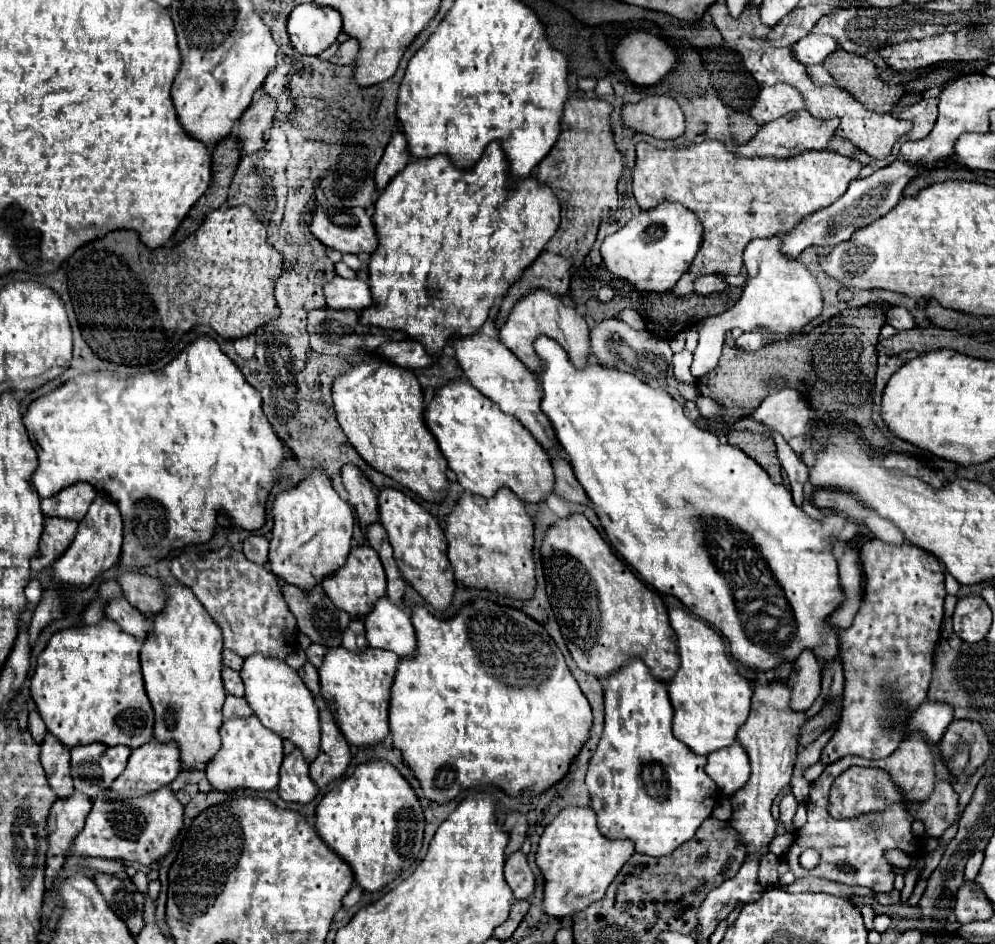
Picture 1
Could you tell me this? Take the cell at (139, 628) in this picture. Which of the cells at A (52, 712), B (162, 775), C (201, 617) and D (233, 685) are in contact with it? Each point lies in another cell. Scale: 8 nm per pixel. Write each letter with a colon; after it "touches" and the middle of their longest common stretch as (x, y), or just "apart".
A: touches (123, 629)
B: apart
C: touches (150, 630)
D: apart

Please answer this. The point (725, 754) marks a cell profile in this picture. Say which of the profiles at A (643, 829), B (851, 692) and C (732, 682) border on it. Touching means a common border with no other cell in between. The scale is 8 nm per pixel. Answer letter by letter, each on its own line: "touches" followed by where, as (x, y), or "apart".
A: touches (711, 777)
B: apart
C: touches (720, 749)

